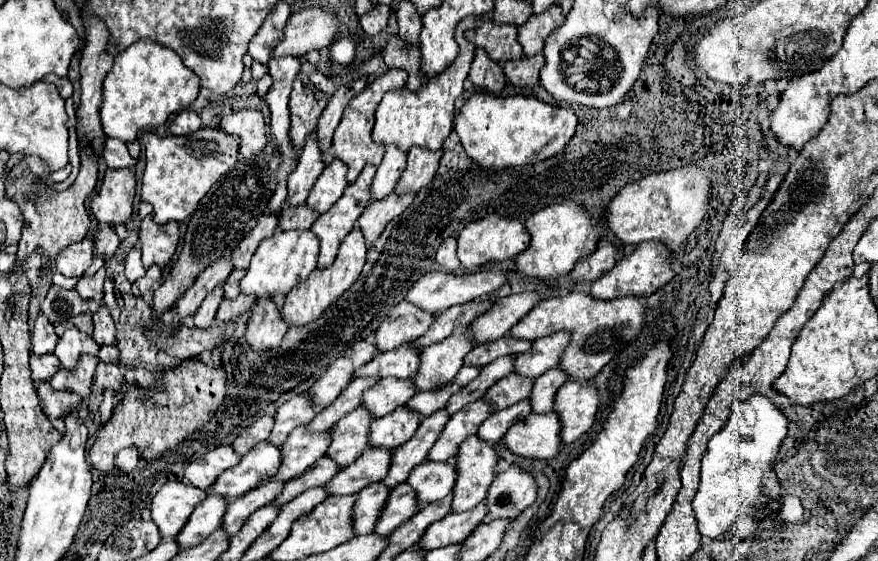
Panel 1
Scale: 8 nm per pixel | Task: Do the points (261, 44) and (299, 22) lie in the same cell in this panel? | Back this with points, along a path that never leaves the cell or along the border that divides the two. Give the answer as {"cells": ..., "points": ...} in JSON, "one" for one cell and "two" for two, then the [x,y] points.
{"cells":"two","points":[[271,58],[271,52],[274,50],[274,47],[278,46],[279,40],[282,40],[284,27],[293,10]]}

